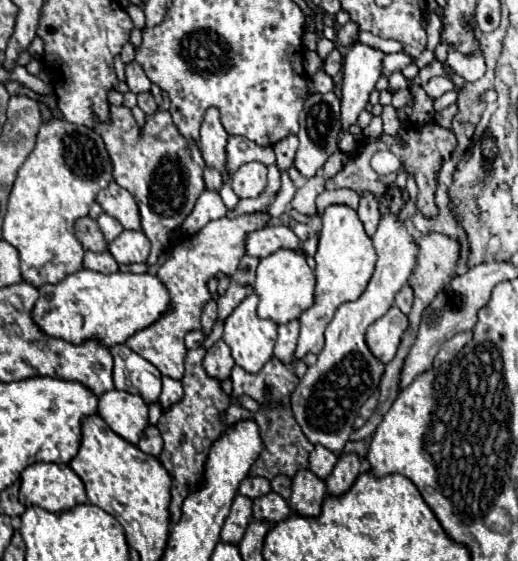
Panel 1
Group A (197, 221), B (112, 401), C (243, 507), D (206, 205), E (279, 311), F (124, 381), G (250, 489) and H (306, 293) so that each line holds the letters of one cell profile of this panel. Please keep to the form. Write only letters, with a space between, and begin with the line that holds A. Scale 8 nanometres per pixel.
A D
B
C
E H
F
G

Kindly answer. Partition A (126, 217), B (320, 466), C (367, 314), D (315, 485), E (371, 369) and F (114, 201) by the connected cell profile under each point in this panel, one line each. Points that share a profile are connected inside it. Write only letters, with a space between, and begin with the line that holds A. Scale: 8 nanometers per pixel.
A F
B
C E
D

